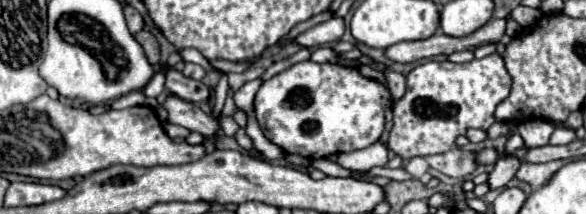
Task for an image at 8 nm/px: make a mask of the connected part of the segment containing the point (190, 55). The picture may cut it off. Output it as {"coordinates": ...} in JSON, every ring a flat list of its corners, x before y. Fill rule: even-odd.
{"coordinates":[[184,49,184,51,180,51,180,55,182,55,182,59,184,59,184,61,198,63,200,67,210,67,212,71,216,69,216,67,212,67,212,65,210,65,210,61,208,61,208,59,206,59,202,53,198,53,196,49]]}

